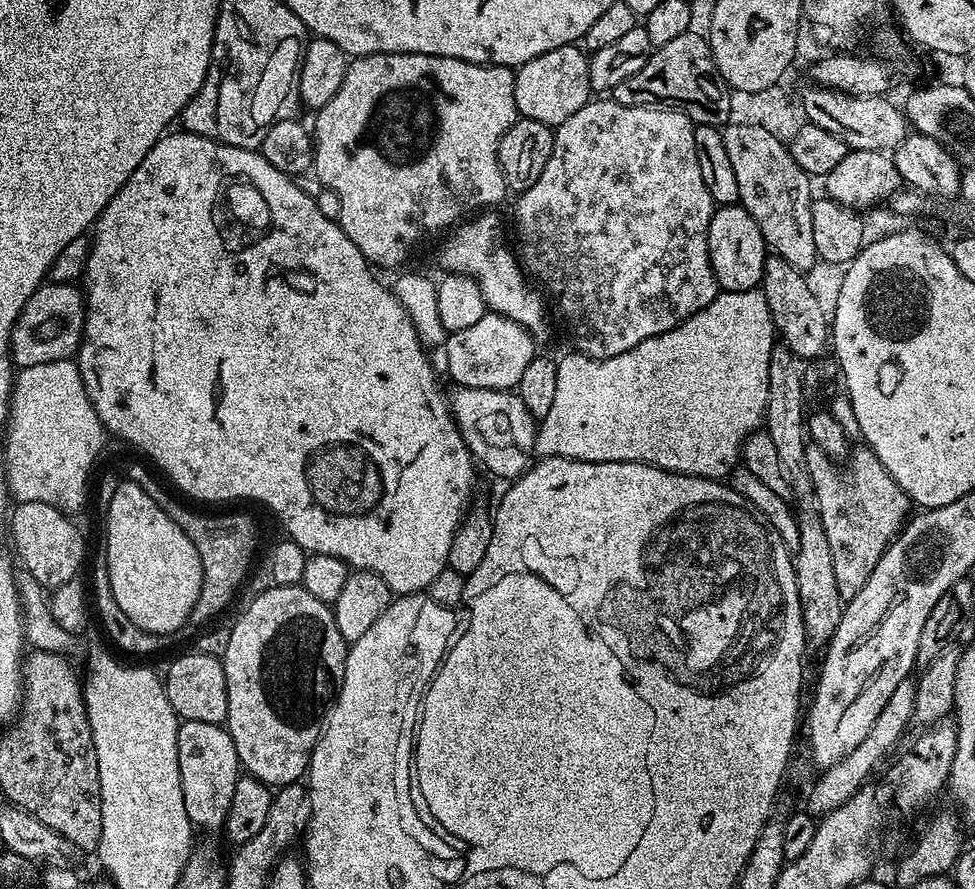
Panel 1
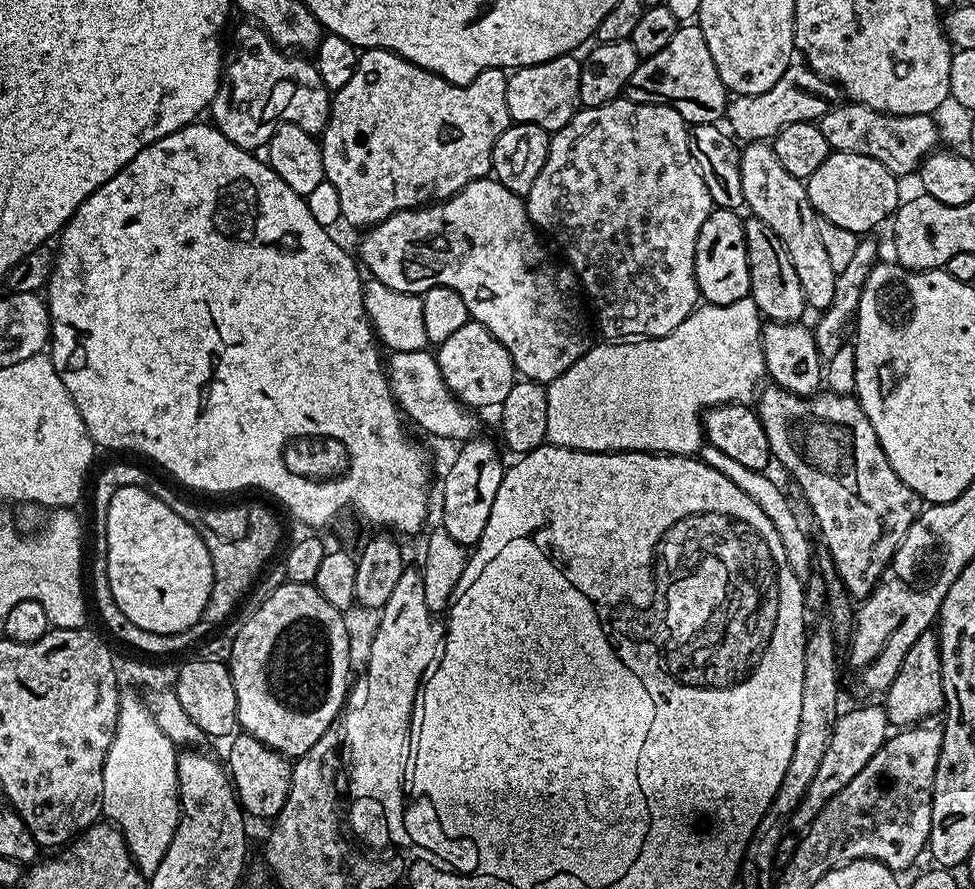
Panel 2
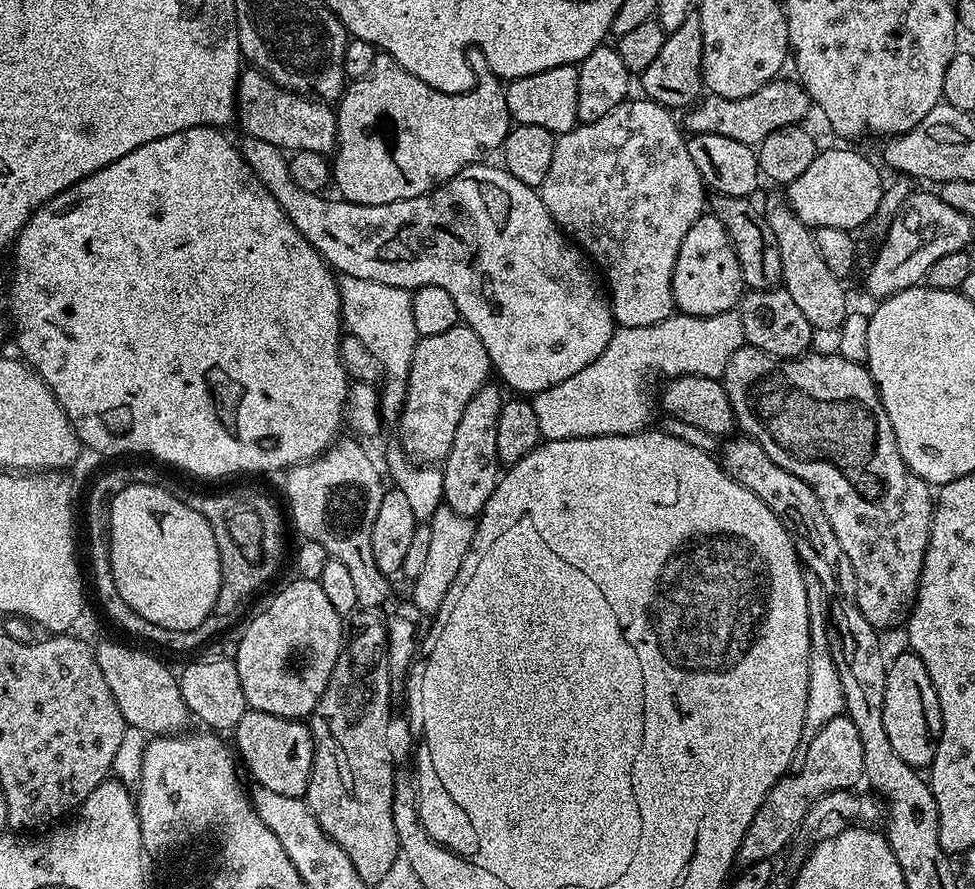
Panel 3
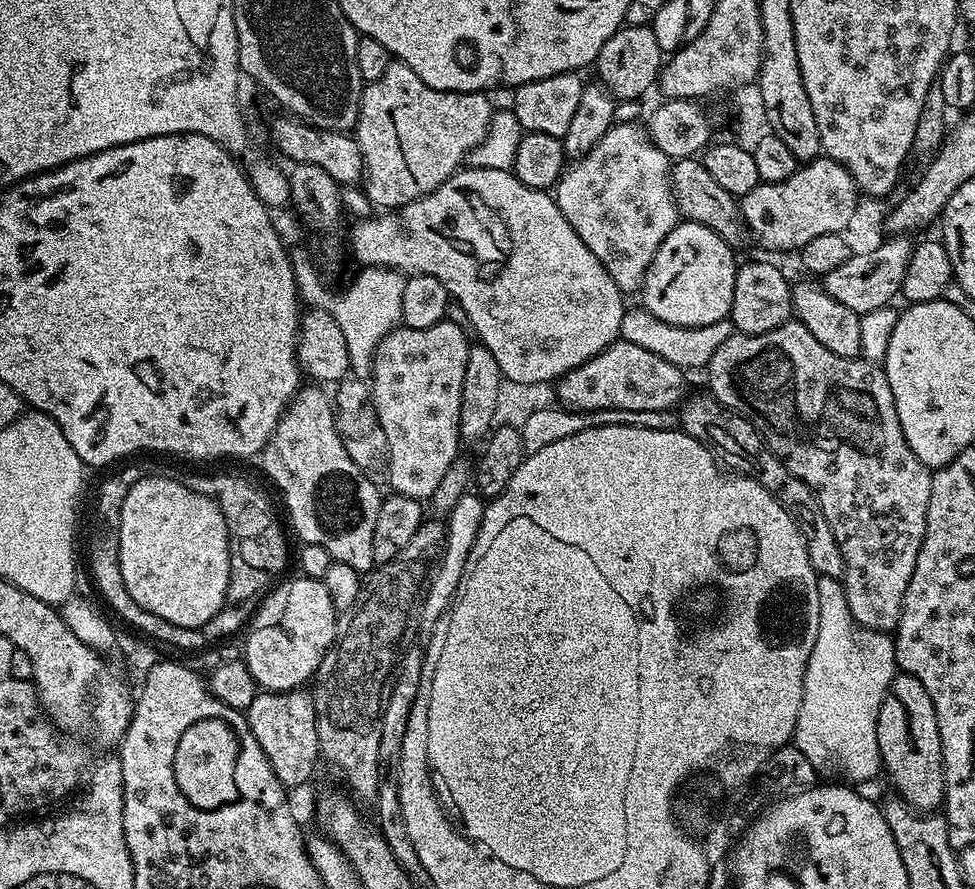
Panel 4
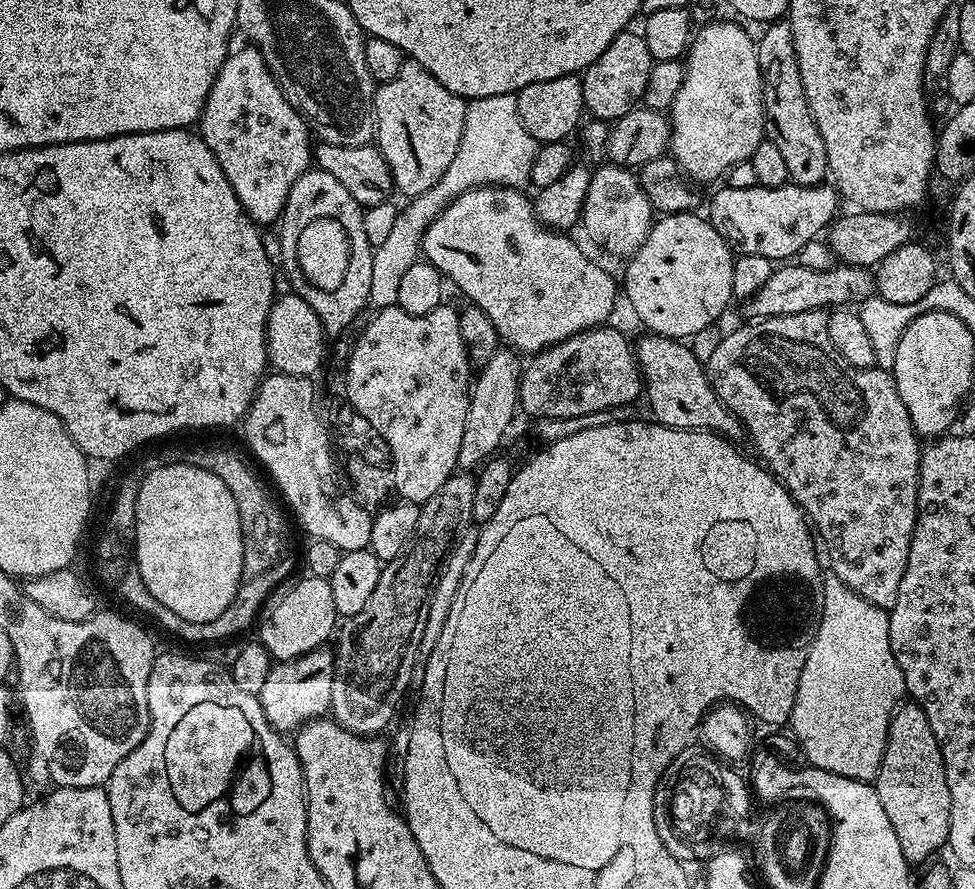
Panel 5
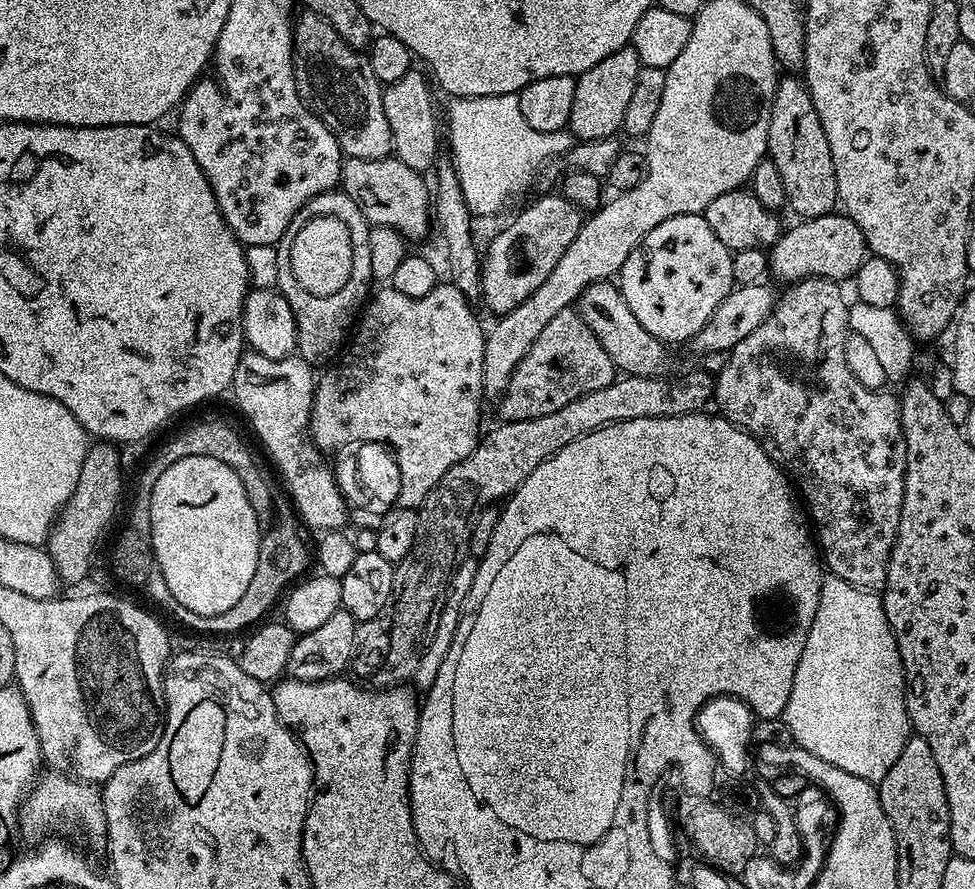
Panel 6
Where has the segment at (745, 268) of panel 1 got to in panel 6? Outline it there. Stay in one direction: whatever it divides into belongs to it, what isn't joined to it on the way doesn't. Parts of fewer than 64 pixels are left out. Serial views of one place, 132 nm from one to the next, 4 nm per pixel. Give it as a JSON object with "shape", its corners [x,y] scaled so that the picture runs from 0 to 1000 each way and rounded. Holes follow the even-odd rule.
{"shape":[[[721,242],[683,245],[642,290],[634,307],[634,323],[642,335],[642,344],[650,349],[650,358],[667,376],[686,388],[696,382],[709,384],[753,323],[751,290],[752,285],[728,259]]]}

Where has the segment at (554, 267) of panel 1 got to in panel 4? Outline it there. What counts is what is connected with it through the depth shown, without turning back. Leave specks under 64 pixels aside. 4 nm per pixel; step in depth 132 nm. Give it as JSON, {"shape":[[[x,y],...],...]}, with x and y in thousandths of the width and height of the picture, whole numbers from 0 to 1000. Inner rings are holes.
{"shape":[[[633,137],[625,144],[622,151],[605,169],[605,173],[596,180],[584,183],[574,204],[568,213],[568,224],[576,236],[581,250],[589,254],[593,268],[605,277],[605,286],[622,299],[626,313],[636,323],[637,328],[647,331],[655,325],[661,317],[667,295],[671,295],[671,286],[675,286],[675,277],[691,259],[695,251],[693,224],[689,222],[689,184],[675,164],[671,164],[665,155],[664,147],[652,139]]]}

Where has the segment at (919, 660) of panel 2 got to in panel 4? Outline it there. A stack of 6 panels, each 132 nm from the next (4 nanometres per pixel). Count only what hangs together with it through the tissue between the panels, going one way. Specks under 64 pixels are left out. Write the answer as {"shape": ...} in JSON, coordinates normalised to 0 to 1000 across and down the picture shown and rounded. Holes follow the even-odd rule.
{"shape":[[[920,758],[905,785],[905,794],[901,799],[901,844],[906,867],[911,868],[911,877],[920,886],[922,899],[928,900],[934,909],[945,916],[963,910],[968,903],[968,849],[966,835],[962,826],[962,808],[958,803],[958,790],[954,790],[954,781],[950,781],[950,772],[942,767],[942,763]]]}

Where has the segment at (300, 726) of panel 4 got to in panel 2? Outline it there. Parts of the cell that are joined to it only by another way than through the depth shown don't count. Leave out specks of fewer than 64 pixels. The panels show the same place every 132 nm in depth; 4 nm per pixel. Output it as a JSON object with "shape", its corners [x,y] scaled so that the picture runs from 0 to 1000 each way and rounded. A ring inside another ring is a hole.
{"shape":[[[253,826],[239,827],[233,837],[232,867],[238,879],[238,885],[242,889],[247,909],[255,919],[268,918],[269,921],[278,924],[286,918],[297,893],[299,859],[296,852],[283,846],[277,839],[265,835],[265,830]]]}

